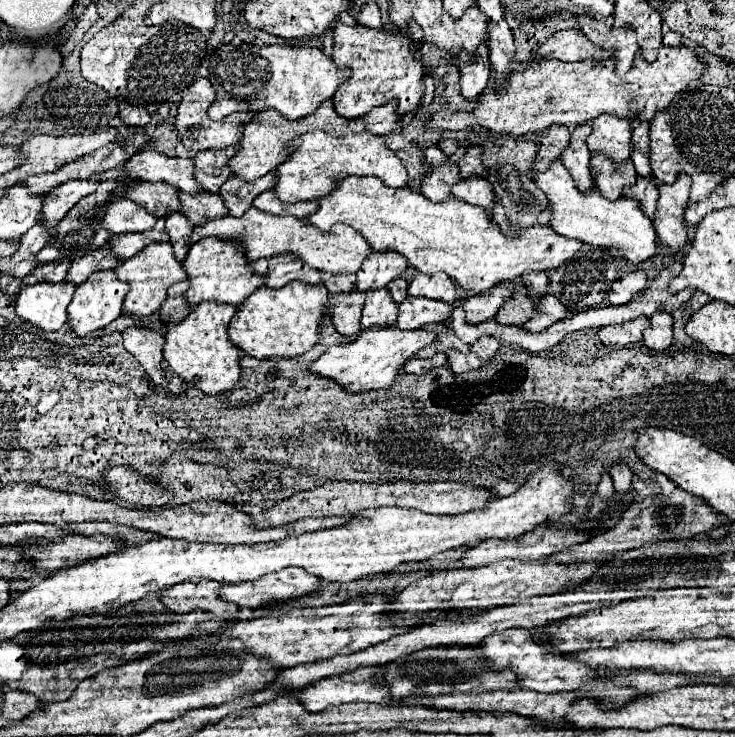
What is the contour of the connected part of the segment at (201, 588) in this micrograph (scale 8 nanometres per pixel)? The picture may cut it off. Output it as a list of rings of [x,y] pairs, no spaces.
[[[189,579],[189,581],[177,583],[167,591],[161,591],[159,597],[165,603],[165,607],[175,613],[191,613],[195,609],[201,609],[219,617],[233,617],[239,613],[239,607],[233,603],[221,601],[221,597],[217,597],[221,587],[223,585],[219,581]]]

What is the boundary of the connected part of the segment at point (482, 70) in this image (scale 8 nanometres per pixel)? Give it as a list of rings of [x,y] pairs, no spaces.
[[[479,45],[479,59],[477,61],[469,61],[469,57],[465,53],[461,53],[459,57],[459,73],[461,73],[461,95],[467,101],[475,101],[483,89],[489,85],[489,77],[491,77],[491,63],[489,63],[489,53],[487,53],[487,45]]]

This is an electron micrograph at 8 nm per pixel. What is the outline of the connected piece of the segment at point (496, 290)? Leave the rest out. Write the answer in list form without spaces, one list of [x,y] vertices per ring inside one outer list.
[[[493,287],[487,293],[473,295],[463,303],[465,309],[465,321],[471,325],[483,323],[487,319],[495,319],[497,311],[505,301],[511,299],[511,291],[507,287]]]

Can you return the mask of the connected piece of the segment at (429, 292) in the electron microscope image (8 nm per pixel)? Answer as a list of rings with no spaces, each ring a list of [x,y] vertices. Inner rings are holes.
[[[445,273],[417,275],[409,283],[407,293],[413,297],[423,295],[423,297],[431,297],[431,299],[441,299],[445,303],[453,303],[455,301],[455,283]]]

